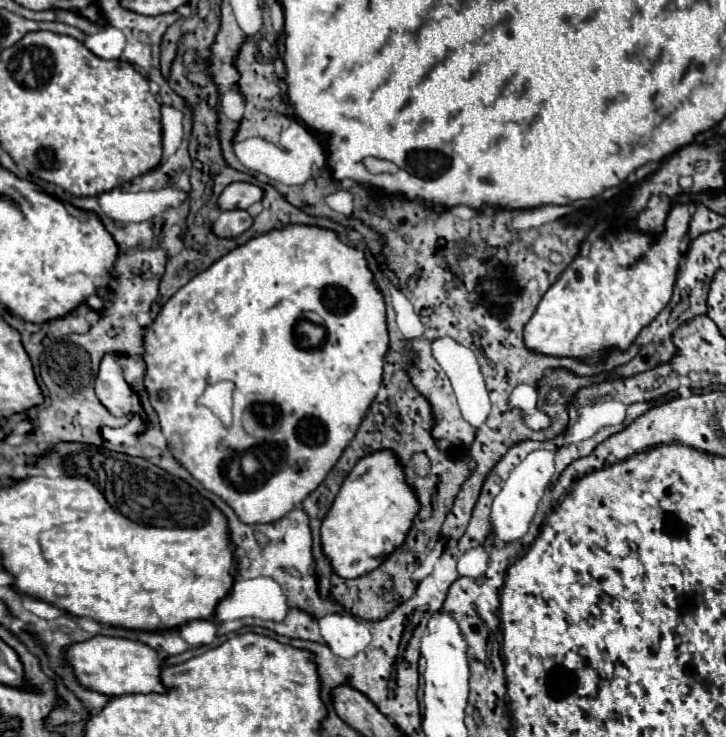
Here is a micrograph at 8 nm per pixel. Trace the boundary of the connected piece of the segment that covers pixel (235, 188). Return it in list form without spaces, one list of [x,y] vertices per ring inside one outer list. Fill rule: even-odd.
[[[234,182],[224,188],[224,192],[218,198],[220,210],[246,210],[254,202],[262,200],[262,190],[248,182]]]

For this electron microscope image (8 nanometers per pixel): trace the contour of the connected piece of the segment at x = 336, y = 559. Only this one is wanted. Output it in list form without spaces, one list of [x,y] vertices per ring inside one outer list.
[[[372,454],[370,458],[362,458],[340,486],[338,496],[322,520],[322,552],[340,578],[358,578],[368,574],[382,564],[382,558],[386,558],[390,550],[402,544],[402,538],[406,538],[416,514],[418,500],[414,498],[414,490],[402,482],[398,462],[394,462],[390,454]]]

